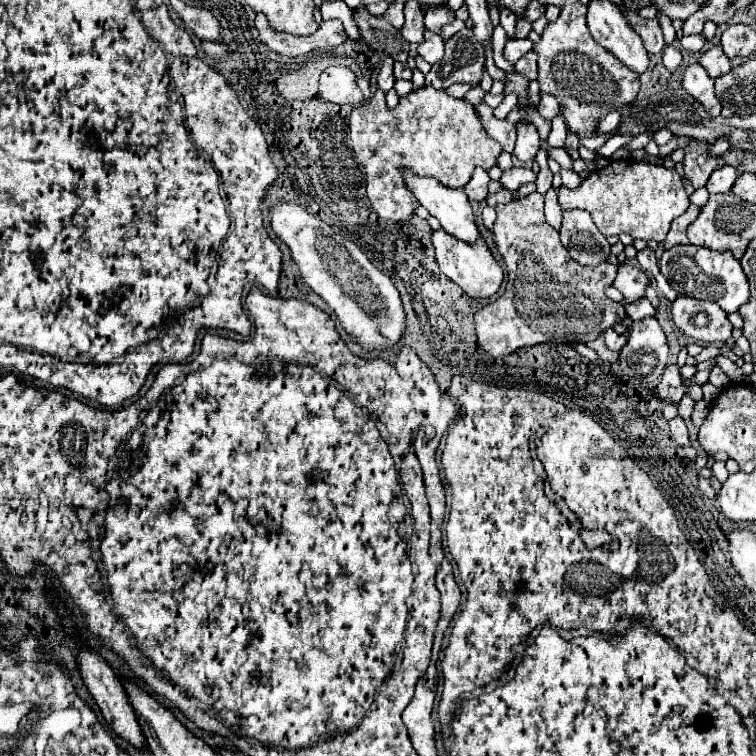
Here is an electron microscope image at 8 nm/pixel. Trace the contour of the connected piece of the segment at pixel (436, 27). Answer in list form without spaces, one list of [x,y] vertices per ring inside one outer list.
[[[430,7],[428,13],[424,15],[424,25],[426,29],[434,31],[434,33],[442,33],[442,27],[454,21],[454,11],[448,7]]]

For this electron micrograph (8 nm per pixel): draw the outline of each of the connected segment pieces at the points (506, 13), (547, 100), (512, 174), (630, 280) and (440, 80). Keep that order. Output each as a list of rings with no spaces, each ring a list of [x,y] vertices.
[[[500,7],[498,9],[500,15],[500,24],[505,29],[509,39],[513,39],[515,35],[515,26],[517,22],[517,16],[510,10]]]
[[[540,95],[540,105],[538,105],[538,113],[546,119],[546,121],[552,121],[560,111],[560,105],[556,101],[554,95]]]
[[[512,167],[512,169],[504,171],[500,177],[500,183],[512,191],[524,183],[534,183],[534,181],[536,181],[536,173],[528,167]]]
[[[624,263],[624,265],[620,265],[620,269],[618,269],[618,277],[616,277],[616,281],[614,281],[614,287],[624,295],[624,299],[626,299],[628,303],[634,303],[636,299],[644,297],[644,289],[646,289],[648,281],[650,281],[650,279],[646,277],[644,271],[640,271],[640,269],[634,267],[634,265]]]
[[[464,27],[446,41],[446,53],[440,63],[434,63],[426,75],[426,85],[448,89],[454,83],[478,85],[482,79],[484,47],[476,43],[472,29]]]

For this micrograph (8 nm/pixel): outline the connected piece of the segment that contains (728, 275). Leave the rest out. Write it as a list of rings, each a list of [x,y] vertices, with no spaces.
[[[676,245],[662,253],[658,267],[678,295],[688,295],[702,301],[714,301],[726,313],[738,311],[738,307],[746,303],[750,297],[746,275],[742,271],[740,261],[734,259],[732,251],[714,251],[696,245]]]

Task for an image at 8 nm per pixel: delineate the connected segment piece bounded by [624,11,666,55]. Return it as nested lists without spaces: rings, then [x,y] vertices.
[[[624,11],[624,15],[628,17],[628,21],[632,23],[632,27],[638,31],[638,35],[644,41],[644,47],[650,55],[658,55],[662,53],[662,49],[666,47],[664,37],[662,37],[662,29],[660,29],[660,21],[654,19],[644,19],[640,15],[636,15],[636,11]]]

